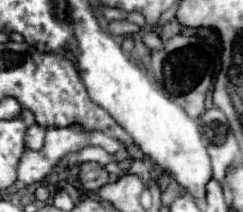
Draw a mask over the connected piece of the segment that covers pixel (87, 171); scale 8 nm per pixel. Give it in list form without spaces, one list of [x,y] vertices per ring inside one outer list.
[[[97,162],[81,164],[79,178],[81,178],[81,184],[83,184],[85,190],[99,190],[103,184],[109,182],[107,170],[101,164],[97,164]]]

